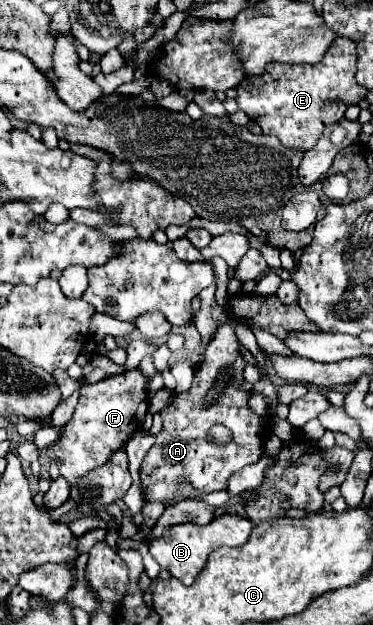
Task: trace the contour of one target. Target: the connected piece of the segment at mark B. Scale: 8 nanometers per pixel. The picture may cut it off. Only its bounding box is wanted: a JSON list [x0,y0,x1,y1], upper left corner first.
[149,514,253,586]

